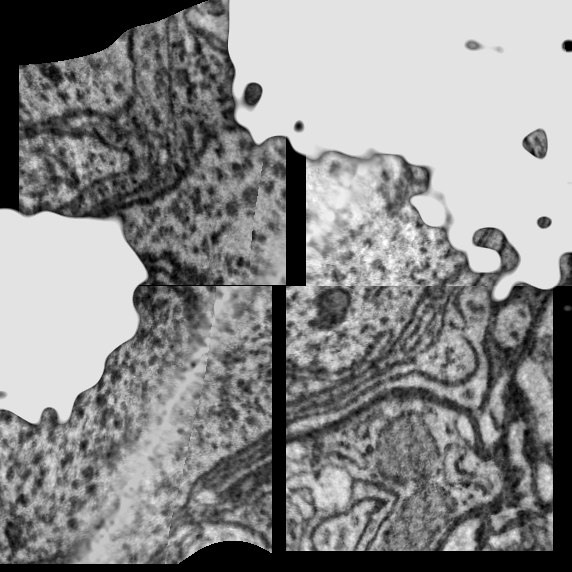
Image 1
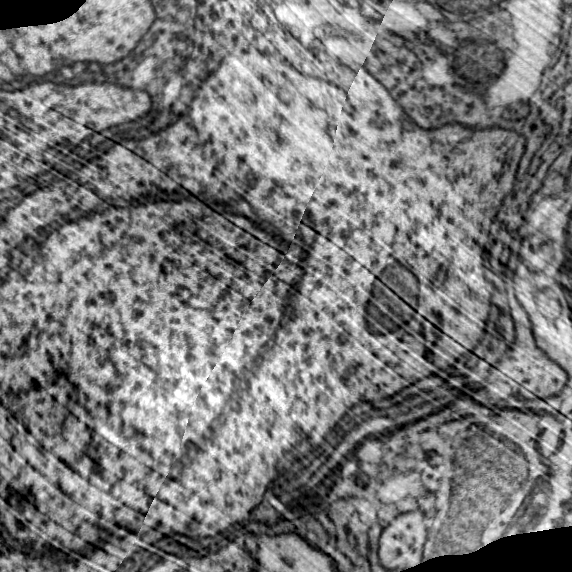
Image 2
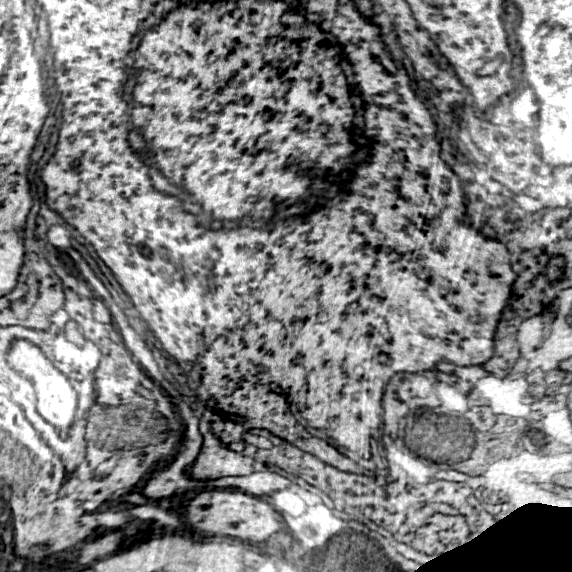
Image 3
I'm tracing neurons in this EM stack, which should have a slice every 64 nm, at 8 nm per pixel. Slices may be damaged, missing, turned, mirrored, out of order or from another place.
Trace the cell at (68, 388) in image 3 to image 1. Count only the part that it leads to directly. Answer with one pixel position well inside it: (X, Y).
(336, 541)

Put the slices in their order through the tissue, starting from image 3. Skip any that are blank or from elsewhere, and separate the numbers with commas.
3, 1, 2

